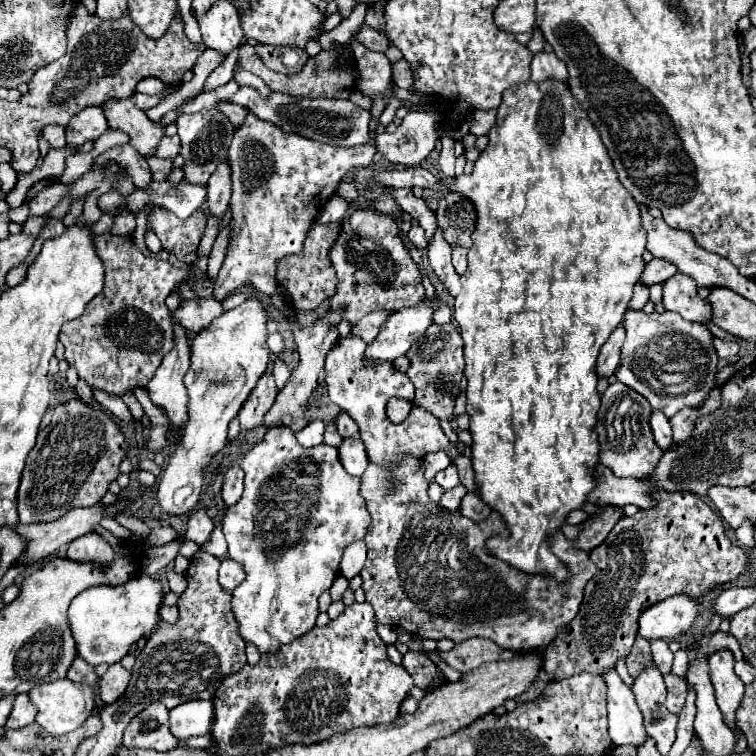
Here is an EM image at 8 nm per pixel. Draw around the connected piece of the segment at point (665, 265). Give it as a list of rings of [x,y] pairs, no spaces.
[[[652,260],[652,262],[646,264],[640,280],[650,286],[654,282],[666,282],[668,278],[672,278],[672,274],[678,274],[678,268],[672,262],[668,262],[668,260]]]

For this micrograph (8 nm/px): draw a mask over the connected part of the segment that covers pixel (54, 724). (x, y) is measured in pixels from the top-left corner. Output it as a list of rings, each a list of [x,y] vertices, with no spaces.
[[[68,678],[40,684],[40,686],[32,688],[28,692],[28,696],[30,696],[30,702],[38,710],[36,724],[40,724],[52,736],[60,736],[60,734],[68,734],[68,732],[76,730],[94,712],[94,692],[86,684],[76,684]]]

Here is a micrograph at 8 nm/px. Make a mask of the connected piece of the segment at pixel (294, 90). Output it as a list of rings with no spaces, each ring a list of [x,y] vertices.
[[[242,44],[240,46],[240,52],[238,52],[238,64],[254,74],[258,74],[272,92],[282,92],[282,94],[290,94],[294,98],[348,98],[350,96],[350,88],[356,90],[356,78],[350,80],[350,72],[348,70],[334,70],[334,58],[336,54],[330,52],[330,50],[322,50],[318,52],[316,56],[308,58],[308,62],[304,64],[304,68],[296,74],[280,74],[280,72],[274,72],[270,68],[264,66],[262,58],[256,54],[254,46],[250,44]]]

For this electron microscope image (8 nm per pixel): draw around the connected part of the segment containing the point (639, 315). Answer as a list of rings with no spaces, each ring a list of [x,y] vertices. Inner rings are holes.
[[[628,310],[624,316],[624,328],[626,328],[626,340],[622,346],[622,362],[616,370],[616,378],[622,384],[626,384],[626,386],[634,388],[636,392],[640,392],[642,396],[646,396],[650,406],[654,410],[662,410],[666,418],[672,418],[682,408],[696,408],[706,400],[706,396],[714,388],[714,376],[718,372],[718,356],[712,346],[714,336],[704,324],[688,322],[682,316],[668,312],[668,310],[662,314],[658,314],[658,312],[646,314],[642,310],[638,310],[638,312]]]

